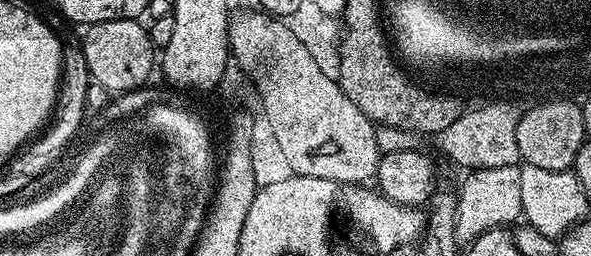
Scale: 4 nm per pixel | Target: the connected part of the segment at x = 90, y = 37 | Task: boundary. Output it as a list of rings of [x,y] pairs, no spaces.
[[[119,18],[94,22],[87,27],[82,37],[91,81],[102,84],[109,92],[139,91],[143,82],[152,74],[152,65],[157,65],[158,50],[152,45],[148,26],[134,18]]]

